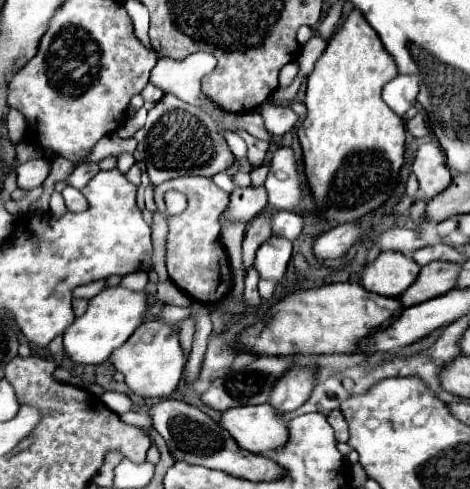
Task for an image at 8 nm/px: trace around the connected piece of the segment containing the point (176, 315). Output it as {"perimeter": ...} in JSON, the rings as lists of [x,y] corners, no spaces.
{"perimeter":[[[164,305],[160,312],[161,318],[171,323],[184,320],[188,318],[190,314],[191,314],[190,307],[180,308],[180,307],[171,306],[171,305]]]}

